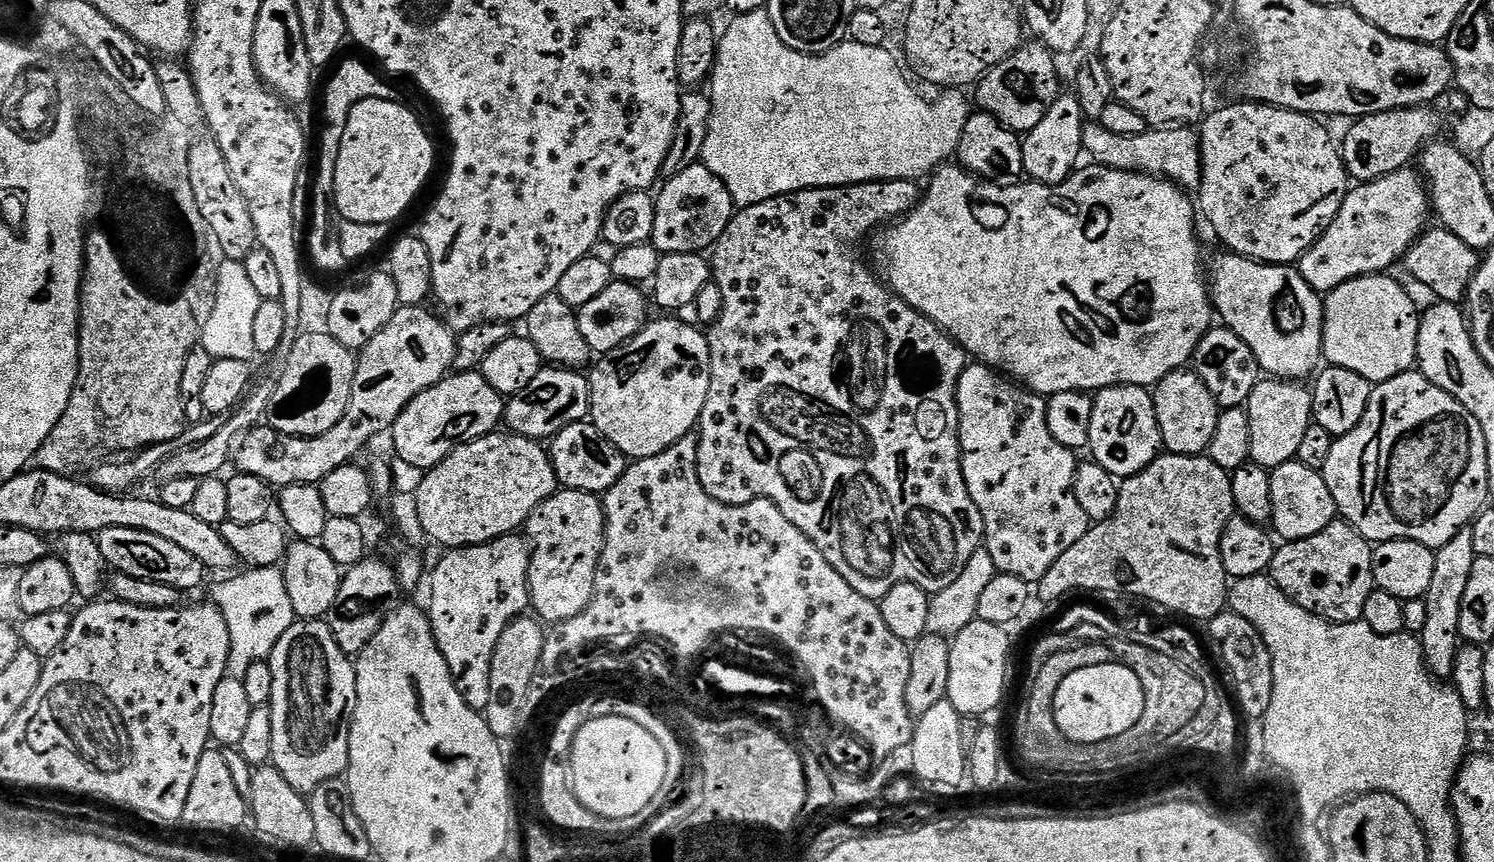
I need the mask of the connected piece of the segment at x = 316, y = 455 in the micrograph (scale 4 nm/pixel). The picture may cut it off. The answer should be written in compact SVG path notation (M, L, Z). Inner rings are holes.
M424 306L397 308L394 318L390 318L390 322L386 322L386 326L382 330L378 330L378 334L374 334L374 338L370 338L370 342L365 348L359 349L356 373L350 390L350 402L346 406L346 414L342 414L339 422L330 430L326 430L326 434L291 436L275 432L273 428L267 426L254 428L244 435L234 449L234 464L237 464L235 467L241 472L262 478L271 484L273 489L279 490L295 484L318 486L327 476L334 474L334 470L353 463L357 459L356 455L375 436L380 436L383 432L385 435L391 429L398 414L402 414L402 410L406 410L406 406L411 400L418 398L418 394L422 394L422 390L430 390L430 386L434 386L453 371L452 363L456 353L457 333L453 332L435 311L433 311L434 313L427 312L426 309L427 307Z

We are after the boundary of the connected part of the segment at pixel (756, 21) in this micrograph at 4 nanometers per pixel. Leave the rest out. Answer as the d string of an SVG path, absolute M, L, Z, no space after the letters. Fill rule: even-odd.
M767 11L746 14L735 17L718 40L716 49L716 64L710 77L710 97L712 113L709 116L709 128L703 149L702 163L725 183L726 189L733 196L733 202L740 208L745 208L758 202L766 202L775 196L789 196L791 192L807 188L829 188L830 186L846 186L861 184L871 180L914 180L923 181L931 177L936 169L957 155L960 151L962 134L970 115L970 100L960 90L952 90L941 98L937 104L927 104L914 89L908 85L904 77L905 69L888 53L874 46L858 46L845 42L823 54L822 58L810 58L806 53L792 52L782 38L778 38L778 30L774 30L774 22L768 17Z

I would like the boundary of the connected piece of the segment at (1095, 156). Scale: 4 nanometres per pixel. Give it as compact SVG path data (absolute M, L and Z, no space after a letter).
M1087 121L1083 130L1083 148L1085 155L1089 155L1093 159L1091 161L1099 167L1145 172L1169 179L1186 190L1197 189L1201 182L1199 135L1186 126L1153 129L1142 135L1124 136L1111 133L1099 121Z

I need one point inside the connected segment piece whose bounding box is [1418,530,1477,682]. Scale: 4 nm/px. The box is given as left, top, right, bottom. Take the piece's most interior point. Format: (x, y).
(1440, 638)

